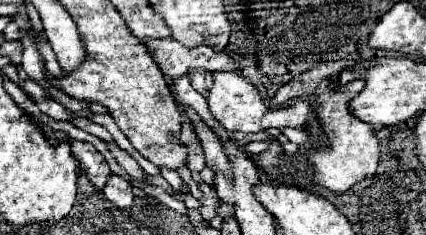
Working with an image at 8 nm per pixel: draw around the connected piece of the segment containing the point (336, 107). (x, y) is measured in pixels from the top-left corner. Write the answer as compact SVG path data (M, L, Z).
M331 61L331 63L317 63L313 69L301 73L301 77L285 83L277 95L271 99L271 107L281 107L285 101L295 99L295 97L307 97L315 113L321 121L323 133L329 141L325 141L319 149L309 149L307 151L307 161L315 171L317 185L335 191L335 193L345 193L349 191L355 183L361 179L367 179L375 173L377 163L379 163L379 143L373 135L373 129L347 113L347 103L361 93L363 81L351 81L347 85L339 85L337 77L345 69L345 65L353 65L353 61Z

